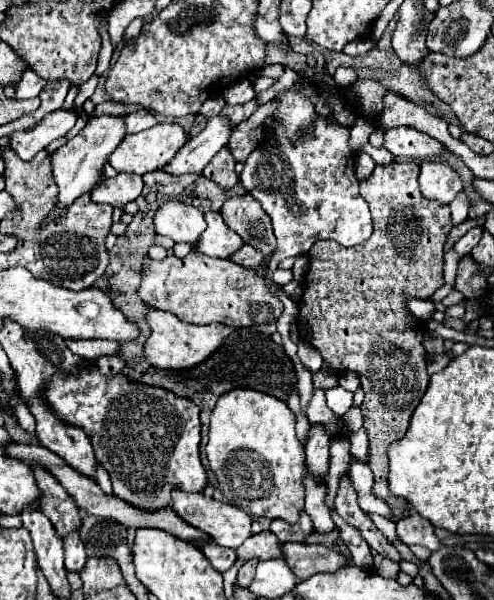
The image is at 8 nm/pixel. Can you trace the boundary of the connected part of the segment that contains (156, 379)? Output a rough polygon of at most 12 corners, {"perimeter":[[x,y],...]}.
{"perimeter":[[236,328],[202,364],[152,366],[140,382],[184,398],[254,388],[286,402],[296,370],[284,348]]}

